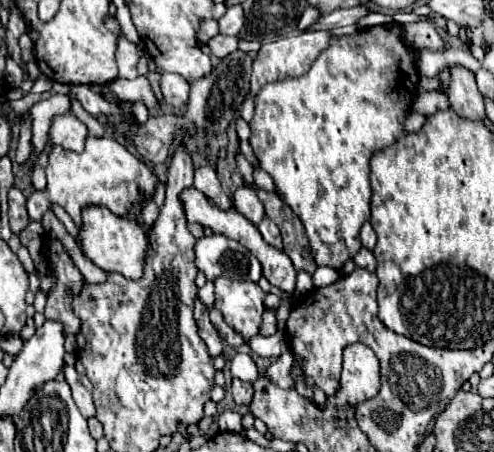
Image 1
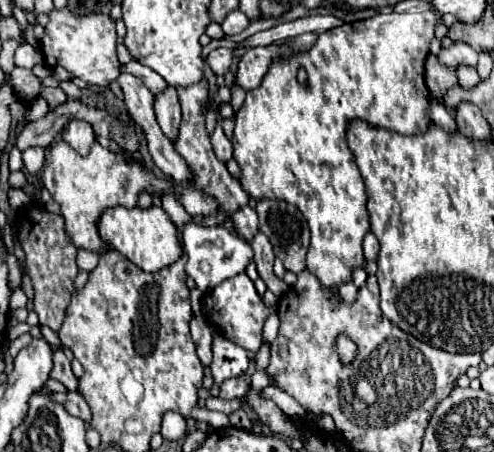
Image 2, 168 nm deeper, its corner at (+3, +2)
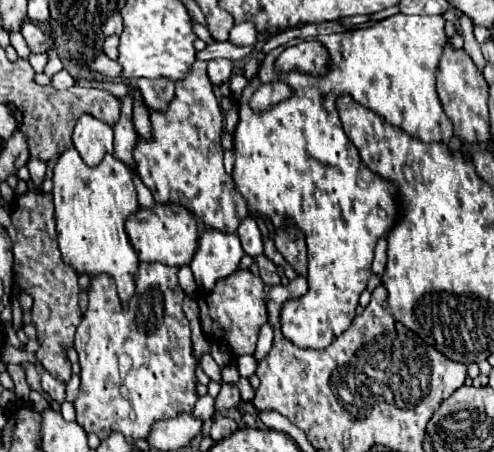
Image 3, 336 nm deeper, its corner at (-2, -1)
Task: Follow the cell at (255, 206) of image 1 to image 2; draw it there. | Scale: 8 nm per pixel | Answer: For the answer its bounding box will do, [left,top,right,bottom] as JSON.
[233,207,257,243]

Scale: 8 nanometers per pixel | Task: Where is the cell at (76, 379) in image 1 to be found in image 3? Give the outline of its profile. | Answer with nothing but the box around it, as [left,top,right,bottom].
[8,192,82,382]

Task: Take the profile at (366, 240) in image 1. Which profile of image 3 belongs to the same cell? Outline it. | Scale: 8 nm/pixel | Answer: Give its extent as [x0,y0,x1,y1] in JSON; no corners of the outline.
[372,238,388,276]

